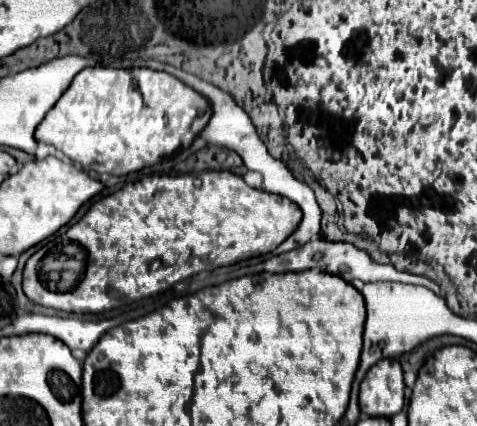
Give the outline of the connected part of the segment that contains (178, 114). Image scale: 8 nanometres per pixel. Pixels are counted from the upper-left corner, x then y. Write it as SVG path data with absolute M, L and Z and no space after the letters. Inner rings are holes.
M84 68L72 80L70 88L62 94L62 98L52 106L46 118L36 128L36 142L44 142L60 150L72 162L78 162L86 170L94 170L98 174L114 174L122 176L128 172L142 170L144 166L152 166L164 156L170 156L178 148L188 148L192 140L200 134L200 130L208 124L210 106L204 96L182 84L178 78L156 72L150 68Z

